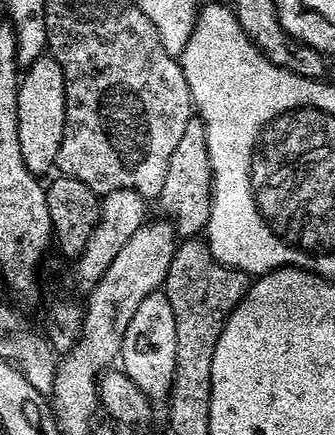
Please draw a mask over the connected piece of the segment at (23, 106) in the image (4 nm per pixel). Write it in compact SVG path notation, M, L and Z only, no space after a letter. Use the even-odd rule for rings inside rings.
M47 54L38 57L21 75L18 90L18 143L26 170L30 170L37 178L44 178L48 171L56 168L58 150L64 137L67 101L62 66L58 66L54 57Z

